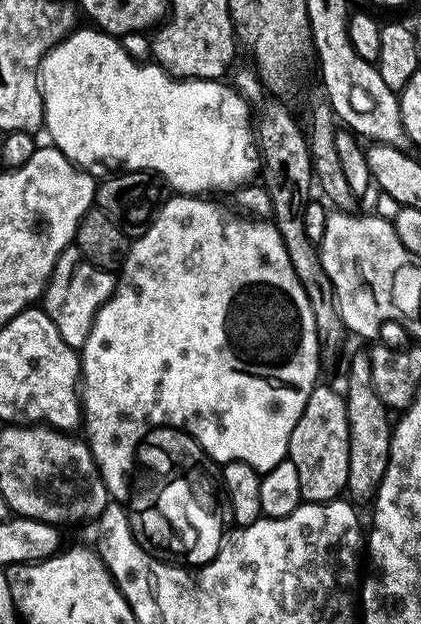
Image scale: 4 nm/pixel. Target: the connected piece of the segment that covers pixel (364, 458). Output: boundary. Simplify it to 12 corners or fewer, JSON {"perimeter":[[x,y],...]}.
{"perimeter":[[370,357],[348,363],[346,495],[367,504],[386,473],[394,426]]}

